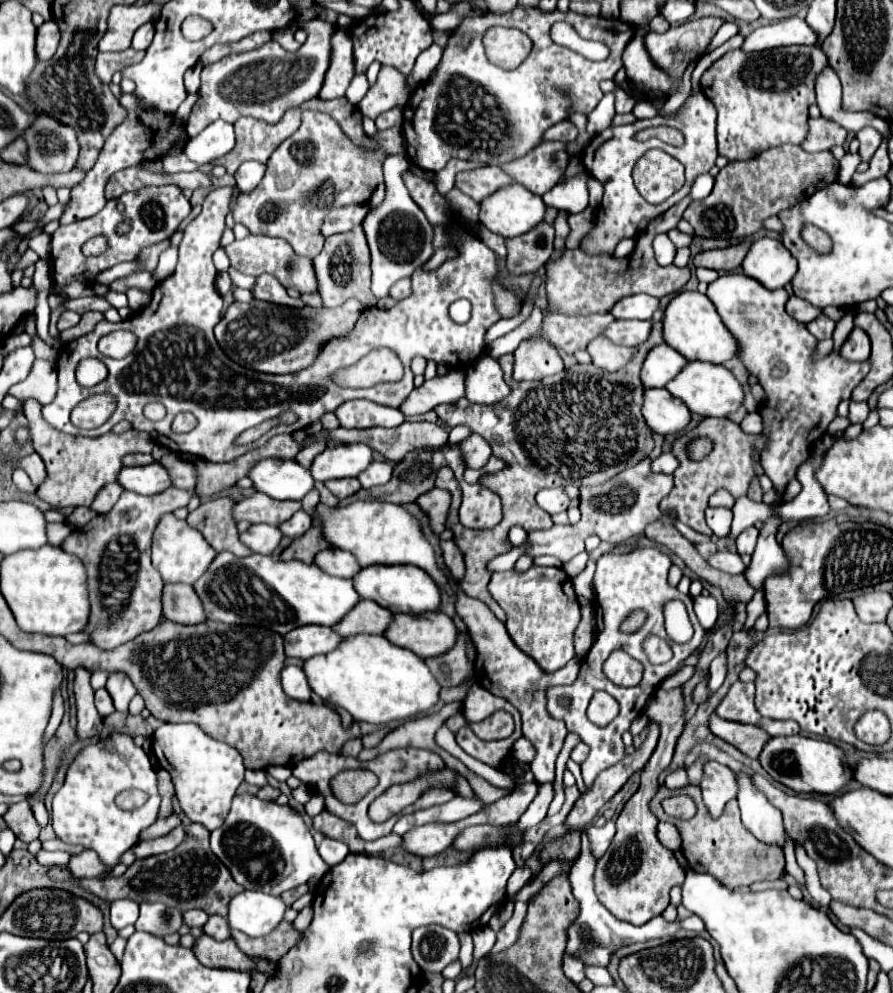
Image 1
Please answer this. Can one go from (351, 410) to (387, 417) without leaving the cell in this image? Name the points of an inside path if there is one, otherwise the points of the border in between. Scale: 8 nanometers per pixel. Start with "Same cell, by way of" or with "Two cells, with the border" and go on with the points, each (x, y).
Same cell, by way of (369, 410)

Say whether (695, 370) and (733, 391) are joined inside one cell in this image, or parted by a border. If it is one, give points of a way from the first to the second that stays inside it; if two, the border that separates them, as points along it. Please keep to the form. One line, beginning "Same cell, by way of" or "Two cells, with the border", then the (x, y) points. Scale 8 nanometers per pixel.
Same cell, by way of (717, 374)

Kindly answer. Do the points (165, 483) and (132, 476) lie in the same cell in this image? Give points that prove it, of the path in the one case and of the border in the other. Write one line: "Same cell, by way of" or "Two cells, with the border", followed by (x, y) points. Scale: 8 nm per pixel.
Same cell, by way of (149, 477)

